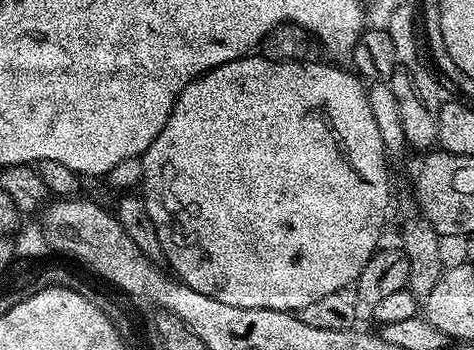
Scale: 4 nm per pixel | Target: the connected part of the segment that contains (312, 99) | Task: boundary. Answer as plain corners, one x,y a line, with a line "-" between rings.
247,56
232,60
228,64
220,64
214,70
209,70
208,73
202,74
194,82
189,82
182,89
172,112
168,116
168,120
164,124
164,128
158,133
156,140
152,140
152,144
146,149
146,153
141,155
144,164
144,176
142,177
140,190
146,200
148,216
152,216
152,224
156,224
156,232
160,236
165,261
170,261
171,268
169,267
169,269
196,292
200,292
204,296
212,296
212,300
220,300
220,304
232,304
232,308
260,308
261,310
296,312
300,308
305,308
308,304
313,304
315,300
320,300
323,296
332,296
332,292
345,291
349,282
350,285
357,283
364,264
368,264
370,257
379,249
380,243
378,241
382,238
382,225
386,222
386,209
390,206
390,174
386,171
388,151
384,140
380,136
380,128
376,128
376,119
372,116
370,95
363,79
357,73
351,72
349,69
347,69
348,71
341,70
338,67
341,65
338,64
325,66
322,62
310,61
274,62
270,58

